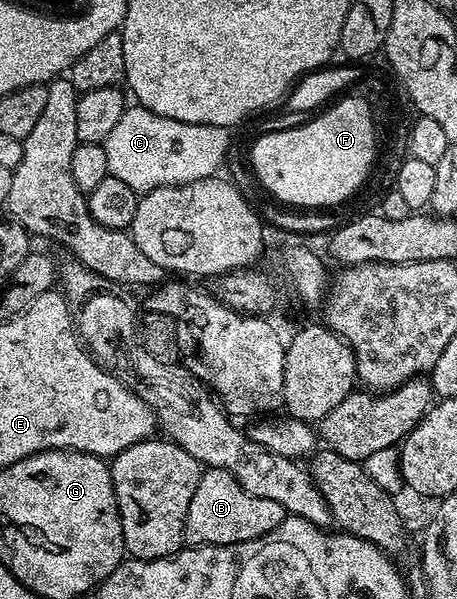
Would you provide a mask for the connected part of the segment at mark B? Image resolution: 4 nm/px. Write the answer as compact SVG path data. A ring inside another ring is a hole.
M207 468L201 482L197 482L193 502L189 502L183 539L191 546L236 544L274 532L284 518L283 507L277 502L269 502L269 498L257 498L246 492L231 472L223 468Z

